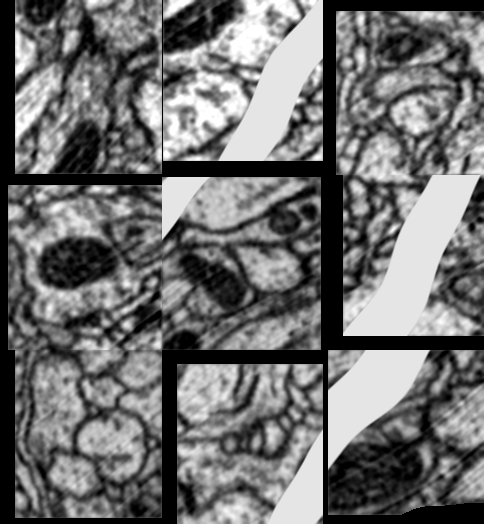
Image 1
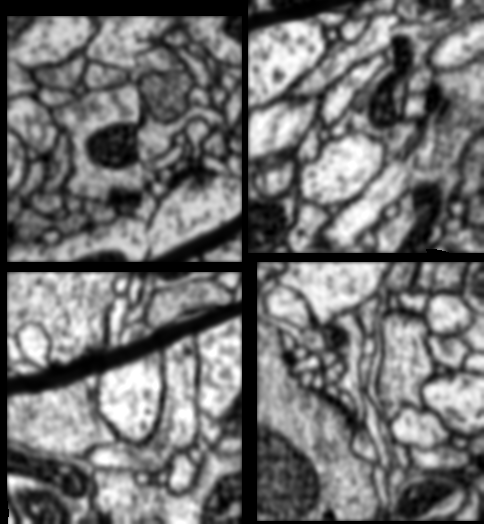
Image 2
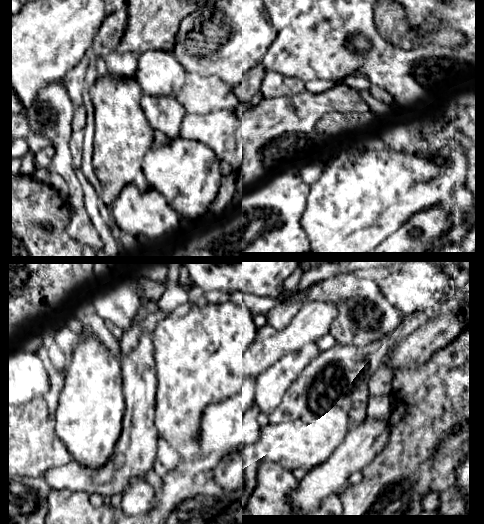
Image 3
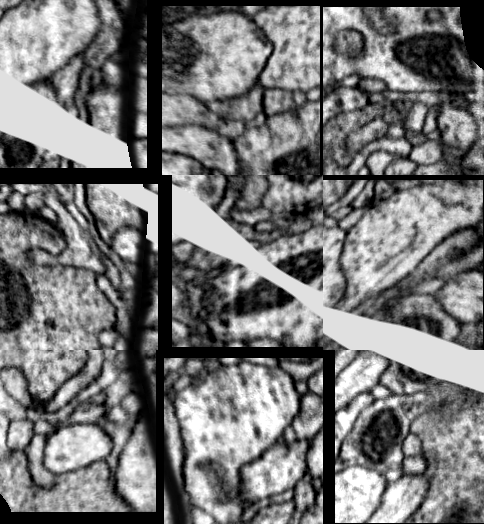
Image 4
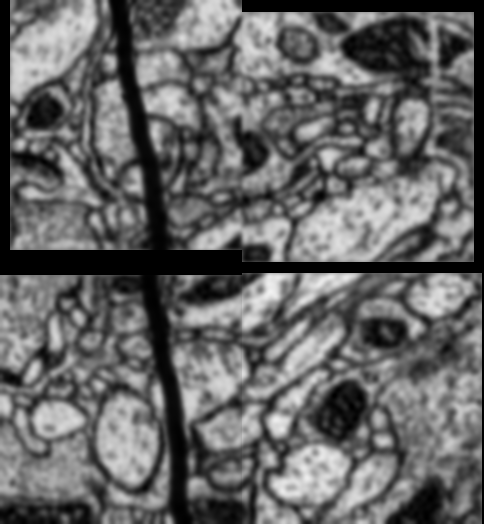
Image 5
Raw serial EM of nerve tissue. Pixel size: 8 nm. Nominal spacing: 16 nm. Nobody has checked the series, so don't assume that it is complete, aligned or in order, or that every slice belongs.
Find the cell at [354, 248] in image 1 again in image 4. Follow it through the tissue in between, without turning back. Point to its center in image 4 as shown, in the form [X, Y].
[402, 169]

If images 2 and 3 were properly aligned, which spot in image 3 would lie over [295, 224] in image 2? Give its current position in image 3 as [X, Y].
[257, 488]

